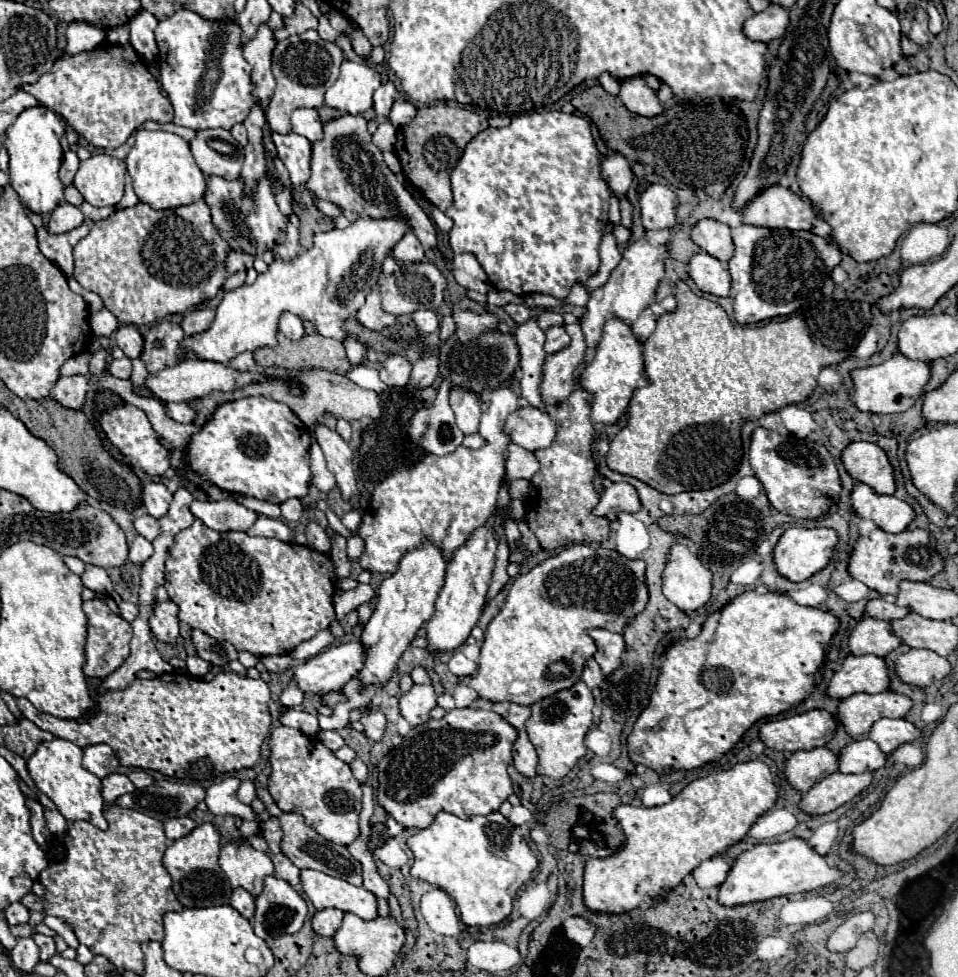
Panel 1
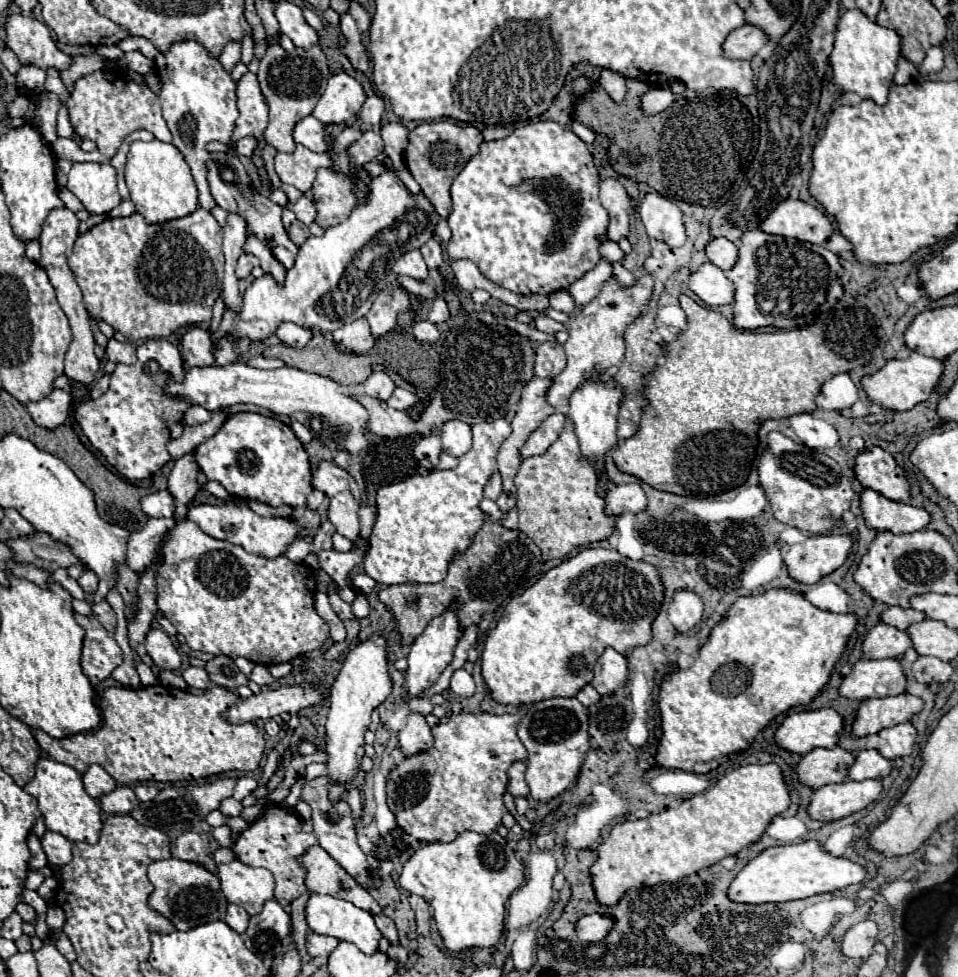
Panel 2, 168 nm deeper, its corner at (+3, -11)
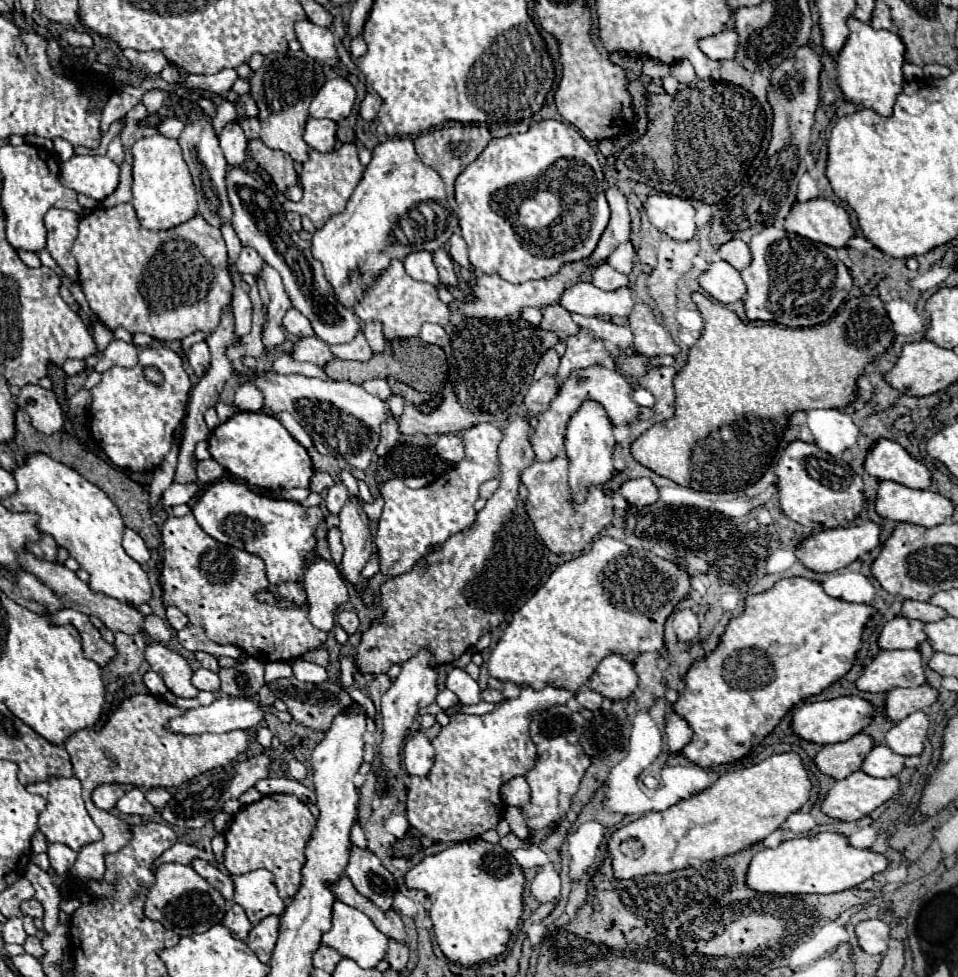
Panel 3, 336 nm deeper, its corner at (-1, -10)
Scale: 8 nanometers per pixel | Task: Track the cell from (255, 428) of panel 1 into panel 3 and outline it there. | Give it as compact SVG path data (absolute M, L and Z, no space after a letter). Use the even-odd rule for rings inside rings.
M251 411L235 413L217 429L211 431L209 451L211 457L231 475L261 489L275 489L275 491L291 487L307 489L311 475L315 473L305 447L301 447L273 415Z

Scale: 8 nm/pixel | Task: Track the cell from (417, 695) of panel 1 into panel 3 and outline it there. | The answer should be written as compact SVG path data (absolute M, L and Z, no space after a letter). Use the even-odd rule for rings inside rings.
M421 731L415 733L403 747L403 765L409 775L427 777L433 767L433 759L435 759L433 745Z

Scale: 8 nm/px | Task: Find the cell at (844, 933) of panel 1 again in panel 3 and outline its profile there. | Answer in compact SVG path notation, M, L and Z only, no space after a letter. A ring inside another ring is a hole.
M879 919L861 921L861 923L855 927L855 933L857 933L859 945L863 947L865 953L869 953L869 955L887 953L887 943L889 943L889 939L891 939L887 923L879 921Z

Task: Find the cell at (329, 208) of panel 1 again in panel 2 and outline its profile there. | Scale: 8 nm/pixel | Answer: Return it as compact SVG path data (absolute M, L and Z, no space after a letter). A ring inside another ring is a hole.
M301 196L301 198L295 202L293 212L295 212L297 220L301 220L305 226L309 226L311 222L315 222L315 216L317 216L317 208L315 208L313 200L307 198L307 196Z

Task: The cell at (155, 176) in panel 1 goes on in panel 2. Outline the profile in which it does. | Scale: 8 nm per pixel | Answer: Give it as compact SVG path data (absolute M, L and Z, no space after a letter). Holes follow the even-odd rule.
M159 140L151 142L133 142L127 154L125 166L125 182L131 194L131 202L135 204L137 212L149 222L167 222L175 218L183 218L197 210L197 186L191 176L189 164L181 156L181 152L173 144L165 144Z

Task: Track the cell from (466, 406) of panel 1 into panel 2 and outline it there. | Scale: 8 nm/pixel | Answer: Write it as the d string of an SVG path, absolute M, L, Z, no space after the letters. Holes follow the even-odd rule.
M449 420L443 424L443 450L451 456L461 456L473 444L471 426L461 420Z

